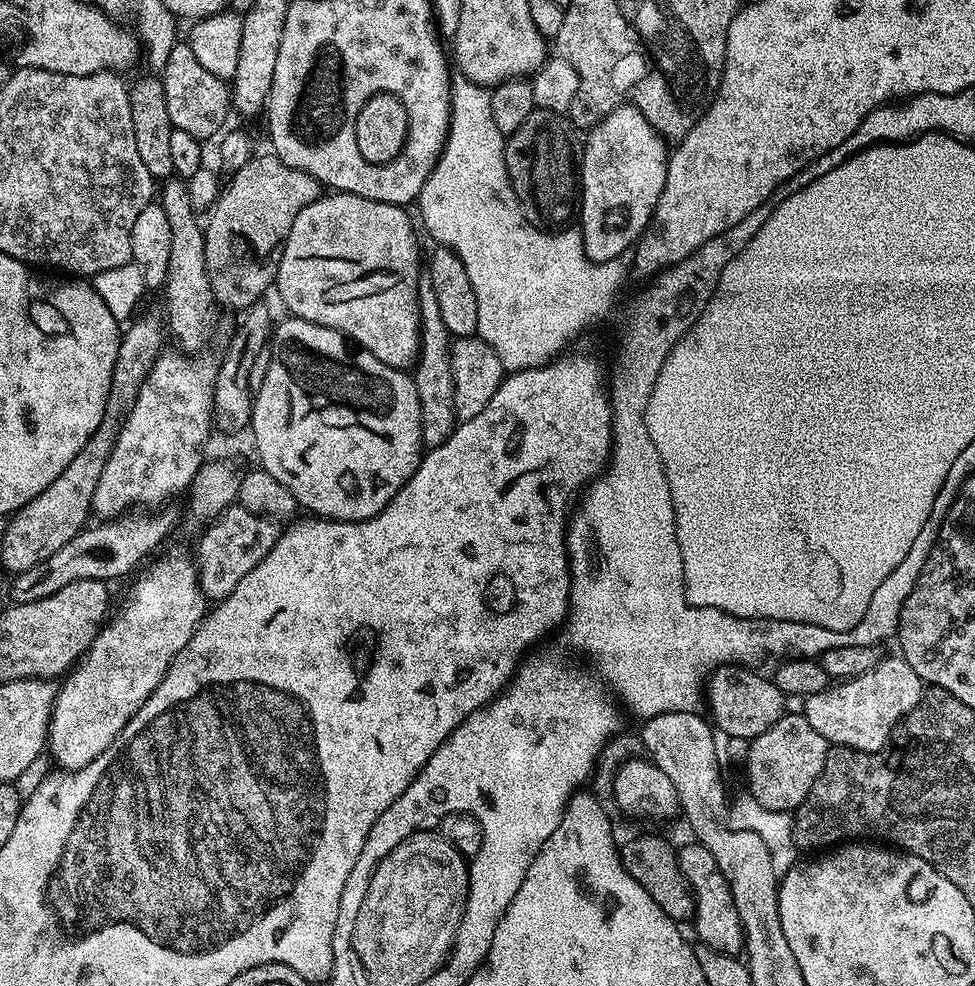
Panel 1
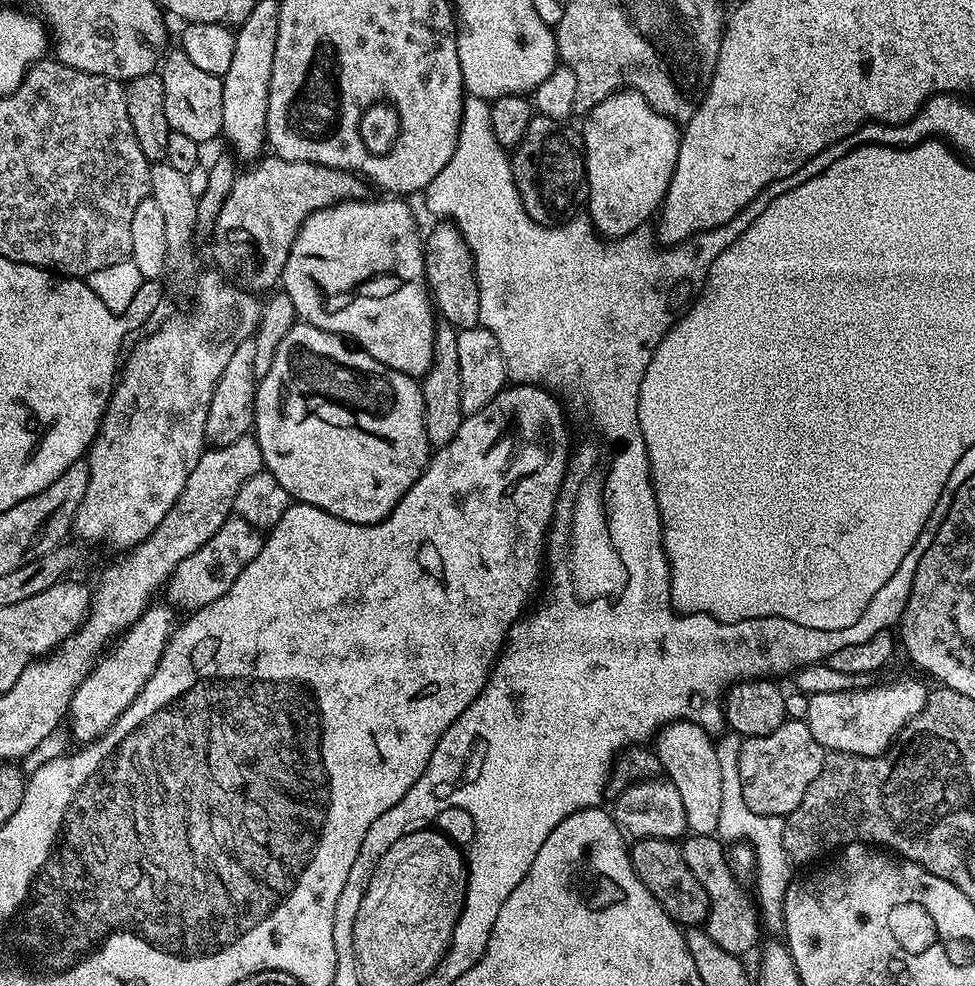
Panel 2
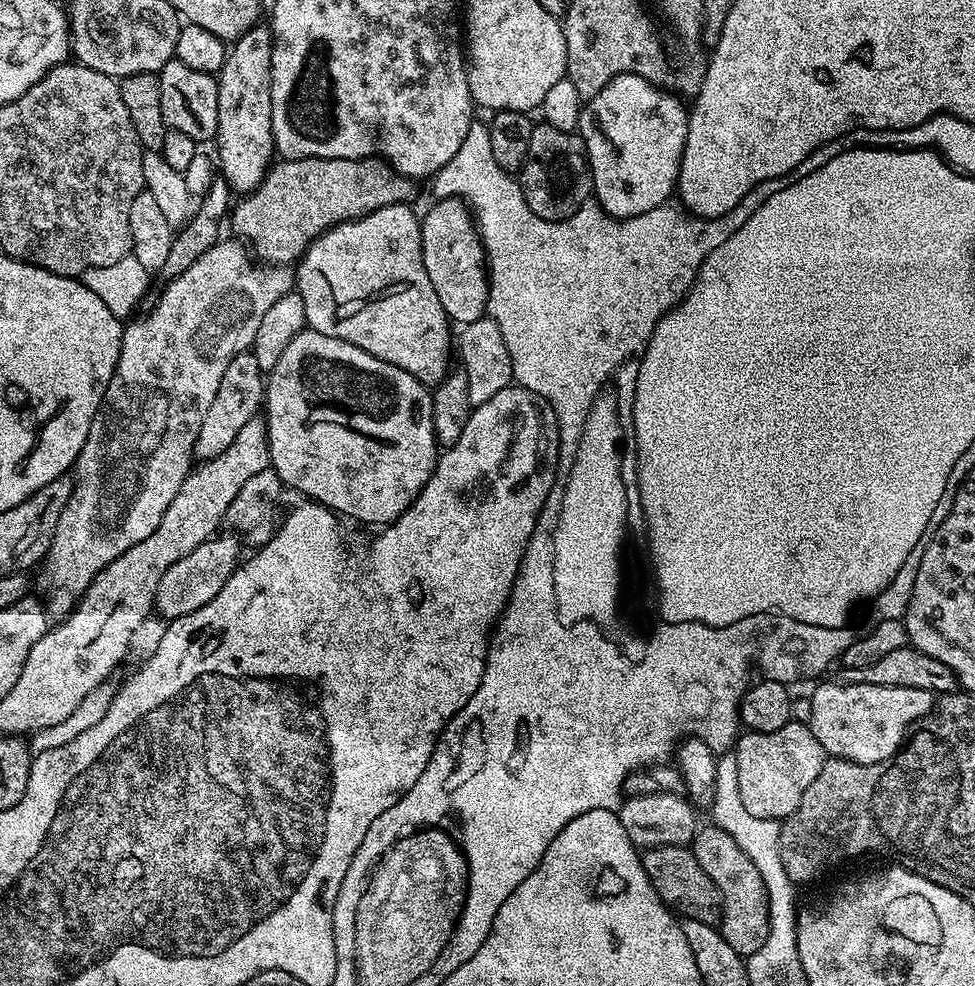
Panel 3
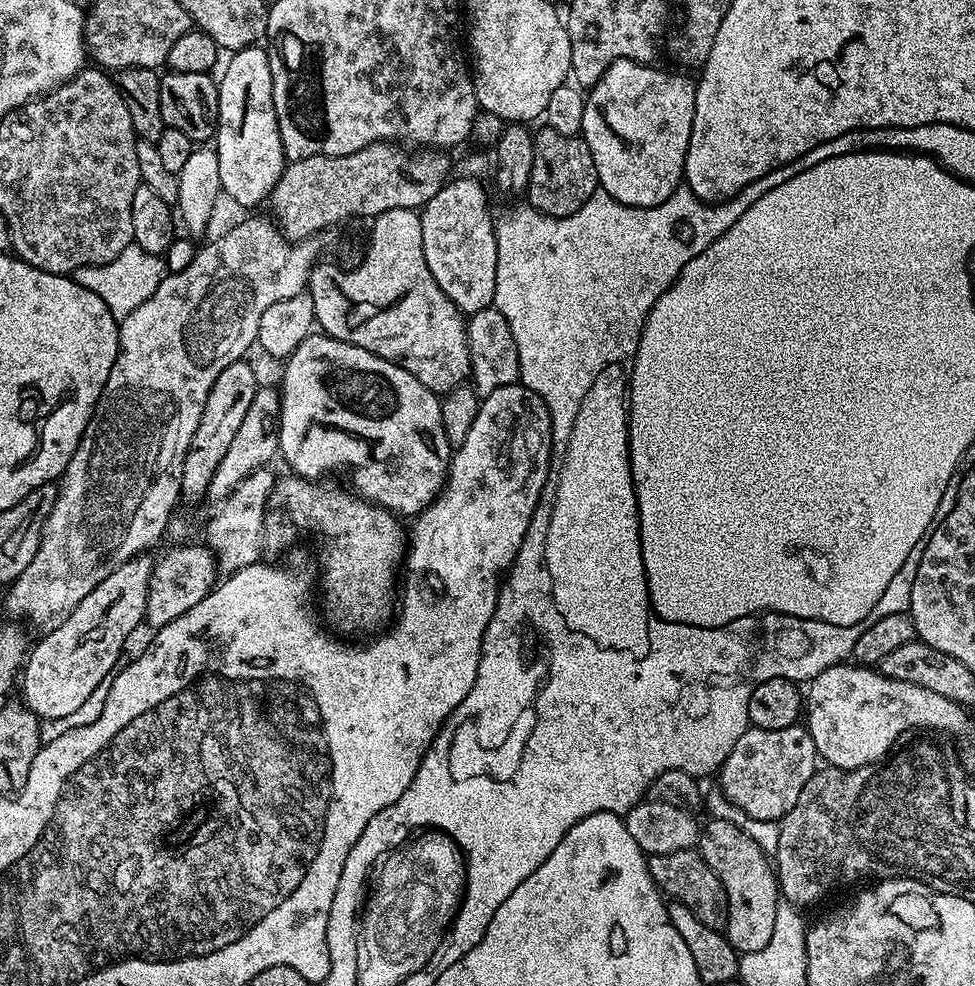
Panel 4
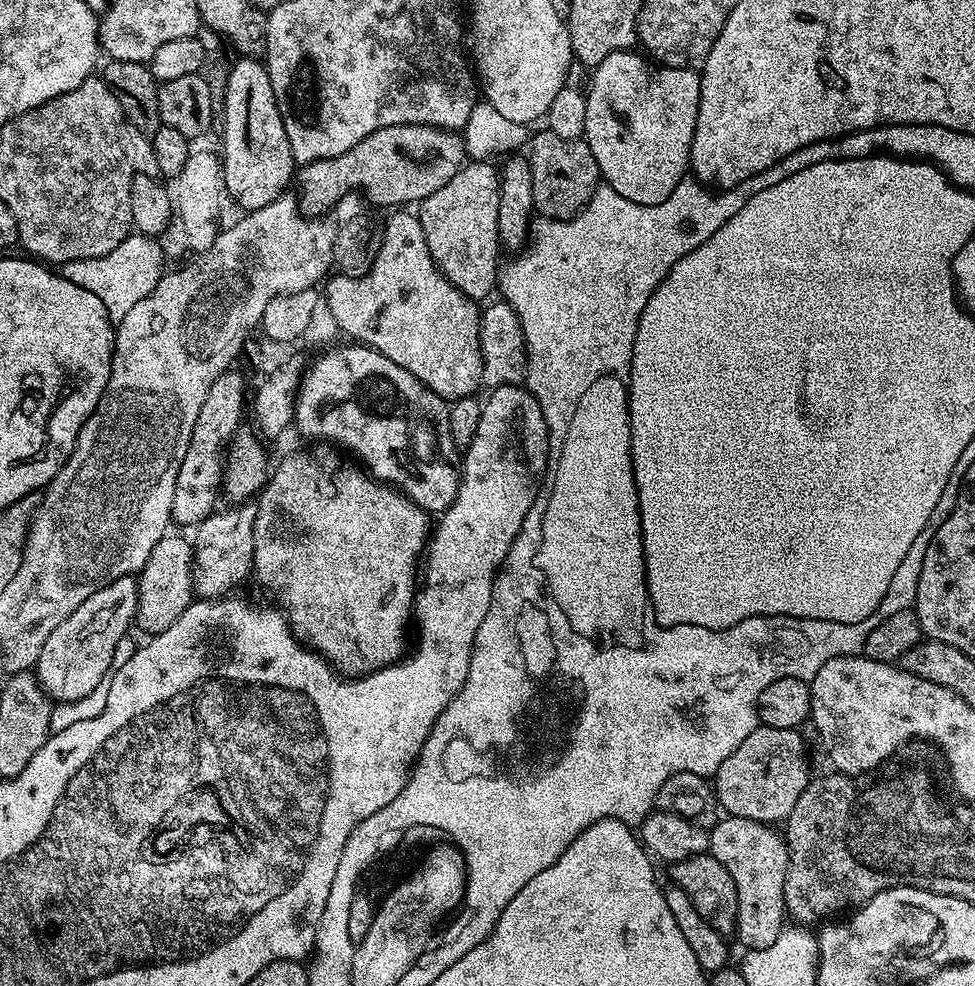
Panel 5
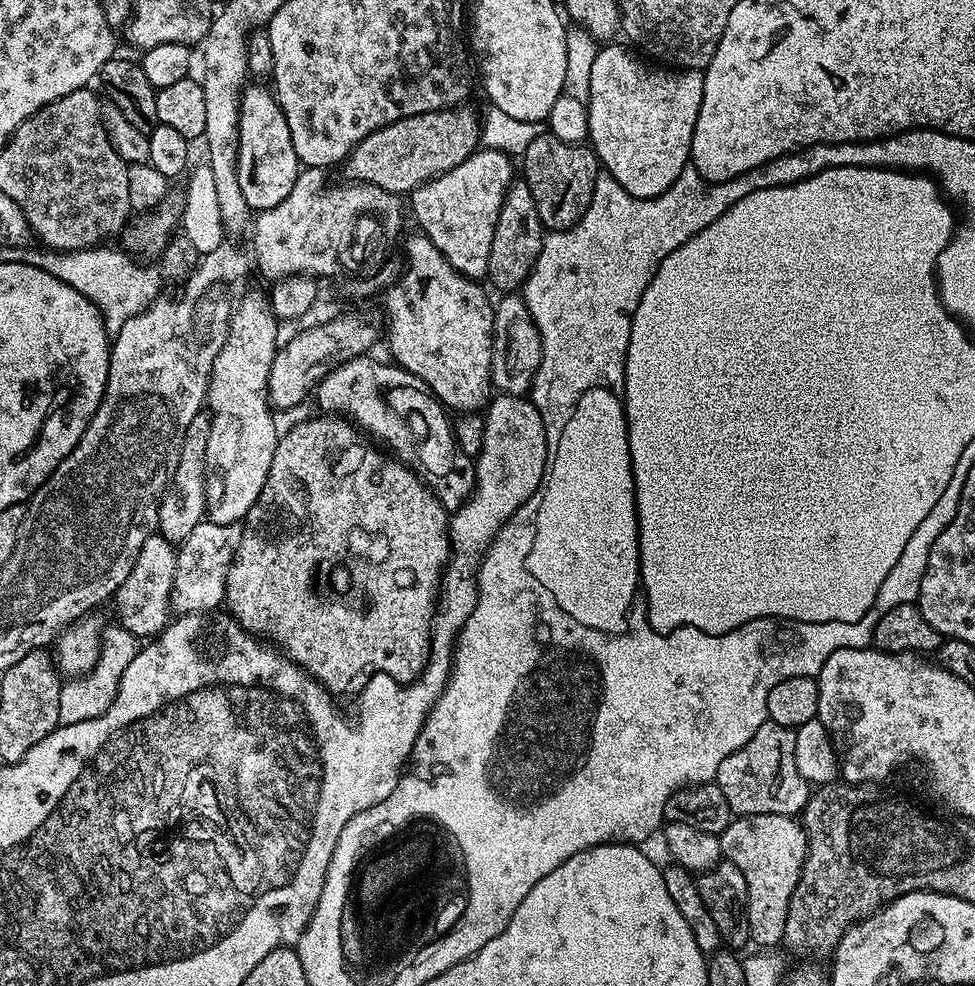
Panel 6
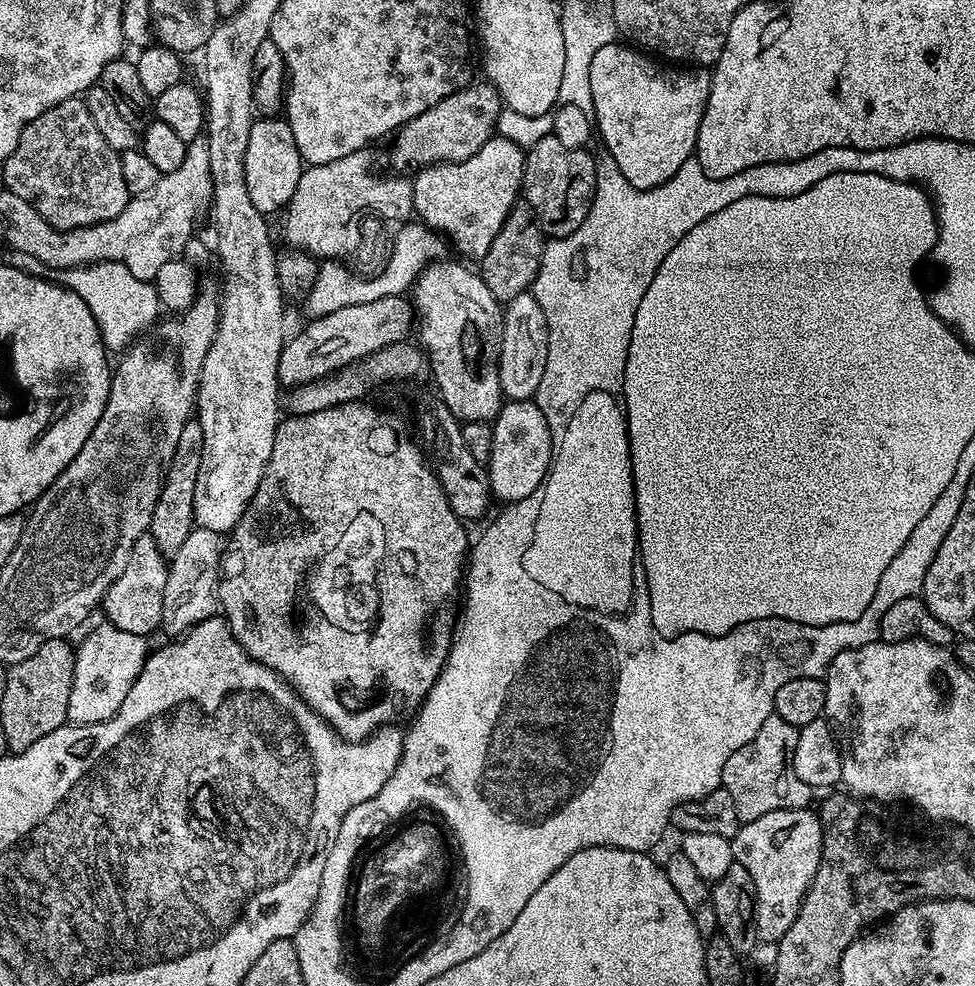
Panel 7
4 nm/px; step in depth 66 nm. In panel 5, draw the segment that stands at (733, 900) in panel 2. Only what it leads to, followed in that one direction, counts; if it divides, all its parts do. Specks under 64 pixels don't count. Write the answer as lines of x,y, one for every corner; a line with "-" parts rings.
725,815
708,832
708,852
734,878
738,890
738,918
735,939
740,939
741,949
763,950
773,945
778,934
786,927
784,887
788,869
788,846
775,827
760,824
750,818

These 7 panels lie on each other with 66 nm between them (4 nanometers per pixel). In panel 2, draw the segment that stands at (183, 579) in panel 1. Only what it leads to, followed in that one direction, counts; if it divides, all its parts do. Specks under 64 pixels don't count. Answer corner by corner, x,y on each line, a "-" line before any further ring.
156,602
148,607
97,660
88,672
88,677
78,686
70,712
72,716
76,715
72,732
80,742
98,739
120,717
122,710
126,710
126,706
138,698
142,686
146,686
150,674
154,674
164,648
172,637
174,623
171,611
173,609
164,602

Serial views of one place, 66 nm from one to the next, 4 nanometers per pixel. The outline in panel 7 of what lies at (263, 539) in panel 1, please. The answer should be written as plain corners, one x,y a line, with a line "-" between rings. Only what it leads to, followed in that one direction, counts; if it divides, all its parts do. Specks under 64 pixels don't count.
150,534
142,535
130,554
130,562
126,562
126,570
118,574
118,578
108,588
102,601
103,619
107,623
124,630
127,633
151,637
152,631
157,631
162,622
162,594
166,594
166,578
168,577
169,561
158,550
154,538

